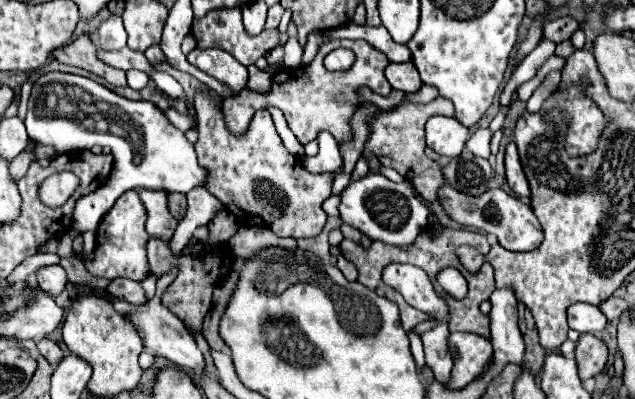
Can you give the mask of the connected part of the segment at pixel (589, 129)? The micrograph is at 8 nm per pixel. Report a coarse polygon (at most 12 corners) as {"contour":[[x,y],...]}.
{"contour":[[582,88],[550,94],[542,112],[570,116],[570,156],[594,152],[606,120]]}

